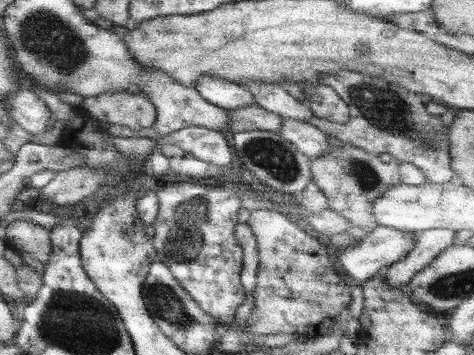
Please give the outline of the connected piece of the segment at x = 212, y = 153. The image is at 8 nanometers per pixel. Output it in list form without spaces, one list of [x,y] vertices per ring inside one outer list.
[[[189,126],[173,132],[165,140],[171,140],[170,144],[176,144],[194,154],[195,158],[218,167],[229,166],[233,162],[233,148],[229,140],[225,133],[217,130]]]

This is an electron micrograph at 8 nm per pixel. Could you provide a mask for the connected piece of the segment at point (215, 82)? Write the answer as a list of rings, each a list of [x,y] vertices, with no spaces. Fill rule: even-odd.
[[[204,76],[202,80],[198,80],[195,88],[203,95],[203,98],[207,99],[207,102],[215,103],[215,106],[227,110],[258,104],[255,95],[247,87],[225,79]]]

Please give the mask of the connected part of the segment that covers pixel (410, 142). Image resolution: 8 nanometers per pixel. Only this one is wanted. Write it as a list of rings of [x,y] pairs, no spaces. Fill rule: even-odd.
[[[352,70],[326,74],[326,76],[322,76],[316,82],[332,86],[350,106],[352,120],[349,122],[345,124],[333,124],[331,121],[321,122],[321,128],[323,128],[325,134],[334,136],[343,144],[362,148],[369,154],[374,154],[375,156],[391,154],[393,158],[399,159],[403,163],[417,165],[422,170],[421,174],[425,174],[425,182],[427,184],[441,185],[457,181],[454,167],[452,166],[449,125],[443,124],[439,116],[429,114],[427,105],[419,99],[416,92],[391,84],[382,78],[353,72]]]

